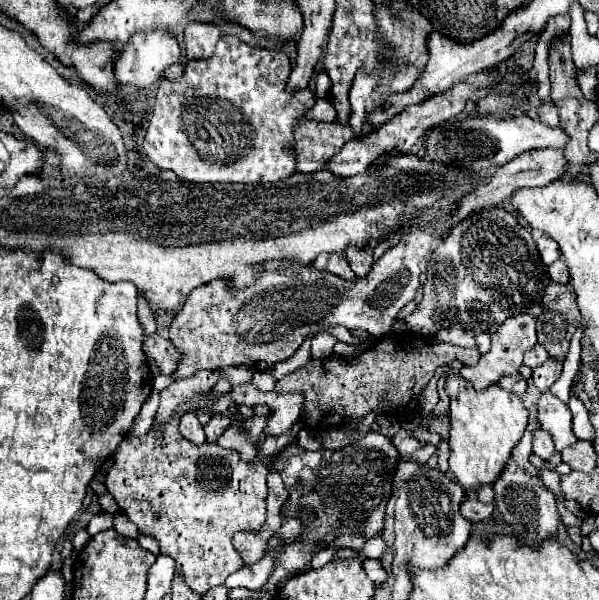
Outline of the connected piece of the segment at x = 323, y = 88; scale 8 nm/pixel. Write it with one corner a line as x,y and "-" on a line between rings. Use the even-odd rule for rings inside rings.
316,70
316,78
314,80
316,80
316,96
318,98
326,98
331,87
329,76
322,70

